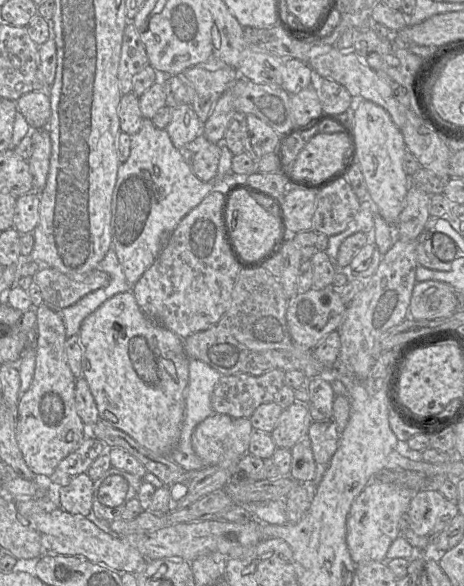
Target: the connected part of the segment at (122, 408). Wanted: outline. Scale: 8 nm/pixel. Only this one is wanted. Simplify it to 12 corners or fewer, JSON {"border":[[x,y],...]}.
{"border":[[132,291],[81,323],[99,420],[168,457],[185,415],[183,339]]}

